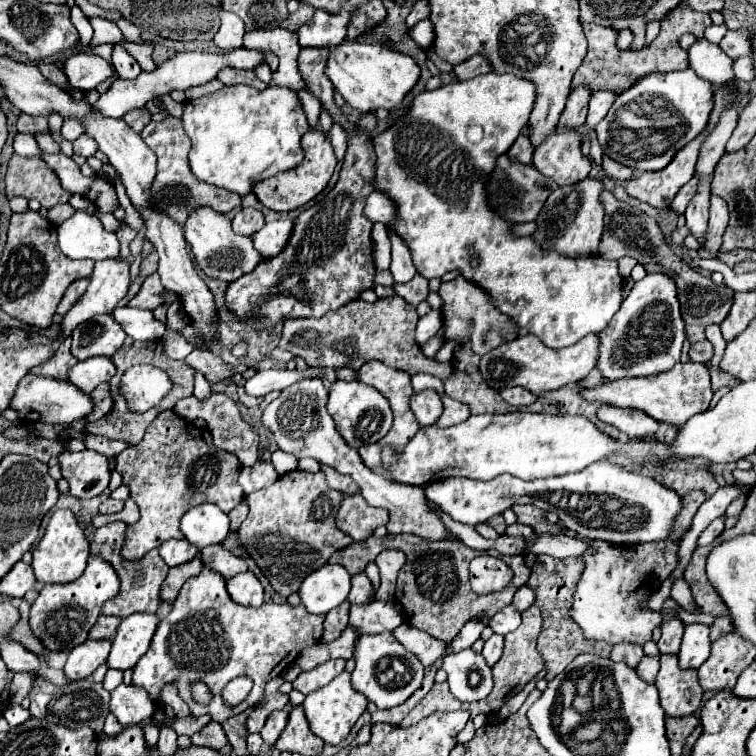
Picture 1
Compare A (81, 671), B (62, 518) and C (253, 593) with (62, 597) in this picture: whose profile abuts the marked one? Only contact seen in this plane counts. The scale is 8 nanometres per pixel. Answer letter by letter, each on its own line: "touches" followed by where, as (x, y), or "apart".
A: touches (78, 644)
B: touches (73, 579)
C: apart

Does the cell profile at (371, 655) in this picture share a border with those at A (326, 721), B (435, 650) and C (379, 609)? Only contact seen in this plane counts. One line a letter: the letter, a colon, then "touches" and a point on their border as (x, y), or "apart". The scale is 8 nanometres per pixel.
A: touches (356, 690)
B: touches (409, 651)
C: touches (376, 633)

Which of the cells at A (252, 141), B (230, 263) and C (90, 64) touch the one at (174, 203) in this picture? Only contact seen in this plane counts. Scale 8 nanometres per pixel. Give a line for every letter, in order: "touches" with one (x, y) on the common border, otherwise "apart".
A: touches (194, 173)
B: touches (203, 205)
C: apart

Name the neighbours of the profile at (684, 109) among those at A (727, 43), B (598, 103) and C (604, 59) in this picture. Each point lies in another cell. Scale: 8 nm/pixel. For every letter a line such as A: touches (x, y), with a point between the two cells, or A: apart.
A: apart
B: touches (609, 109)
C: touches (651, 73)

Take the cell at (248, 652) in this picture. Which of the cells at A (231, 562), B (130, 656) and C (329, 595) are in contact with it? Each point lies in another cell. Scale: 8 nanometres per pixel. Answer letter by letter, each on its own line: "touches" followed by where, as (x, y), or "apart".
A: touches (215, 572)
B: touches (149, 645)
C: touches (309, 611)

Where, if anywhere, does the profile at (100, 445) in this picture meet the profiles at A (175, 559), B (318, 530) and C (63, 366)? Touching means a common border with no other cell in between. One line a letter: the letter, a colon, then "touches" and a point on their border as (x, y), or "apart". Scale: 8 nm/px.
A: apart
B: apart
C: apart

